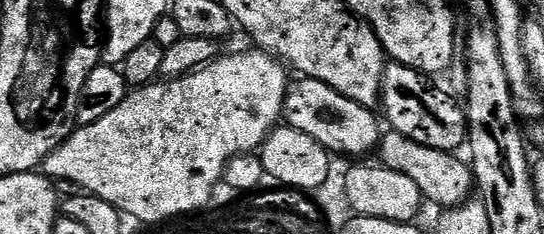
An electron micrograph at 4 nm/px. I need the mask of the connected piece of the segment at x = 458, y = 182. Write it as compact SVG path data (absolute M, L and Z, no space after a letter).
M390 129L381 136L376 148L377 162L381 166L392 169L396 173L404 173L404 177L410 177L416 183L416 189L420 189L423 200L427 204L435 203L438 209L457 207L475 190L474 172L469 162L461 163L457 154L440 149L432 149L428 145L420 145L404 133Z

